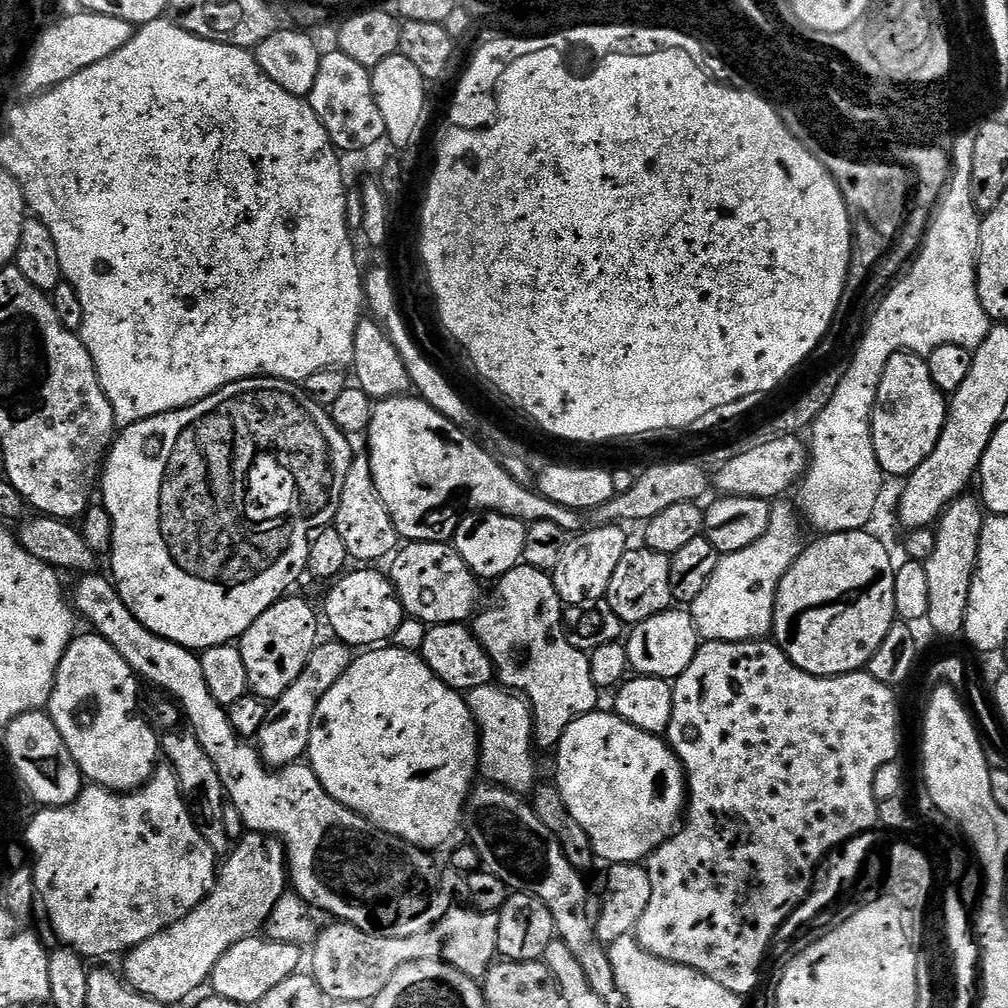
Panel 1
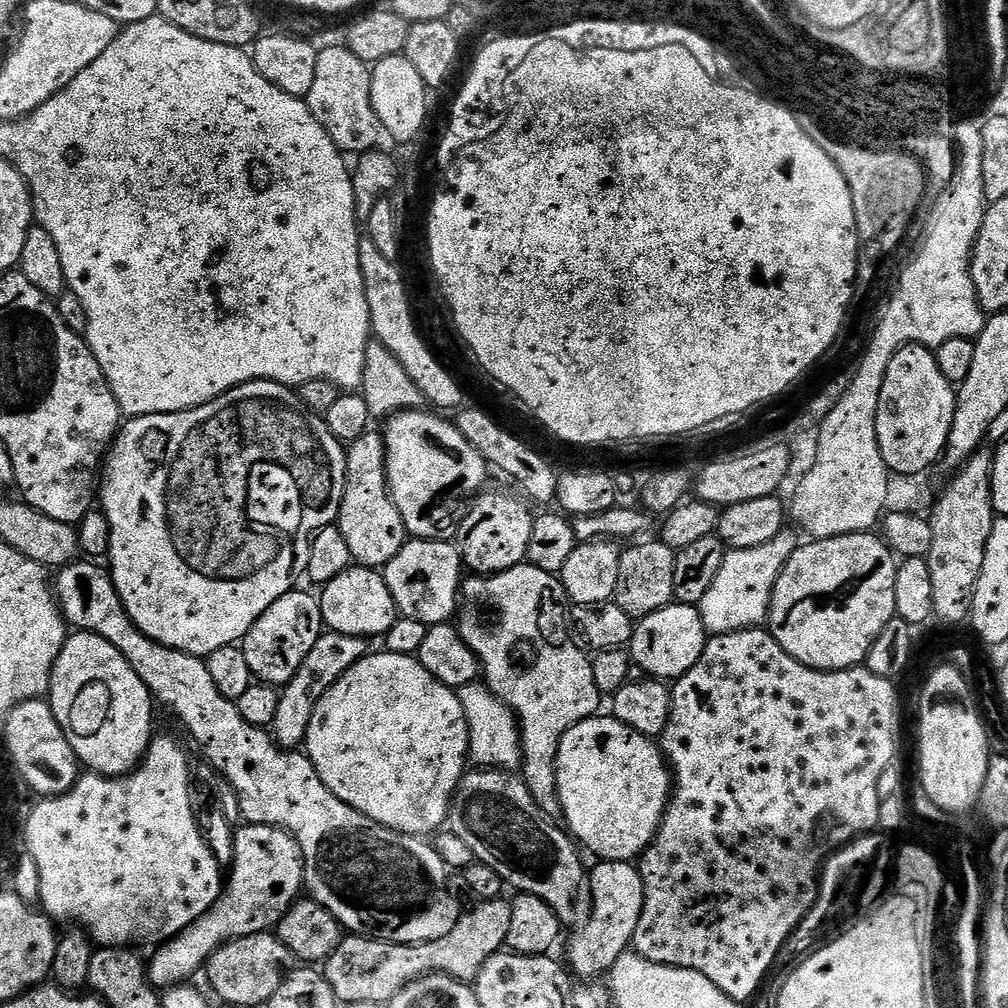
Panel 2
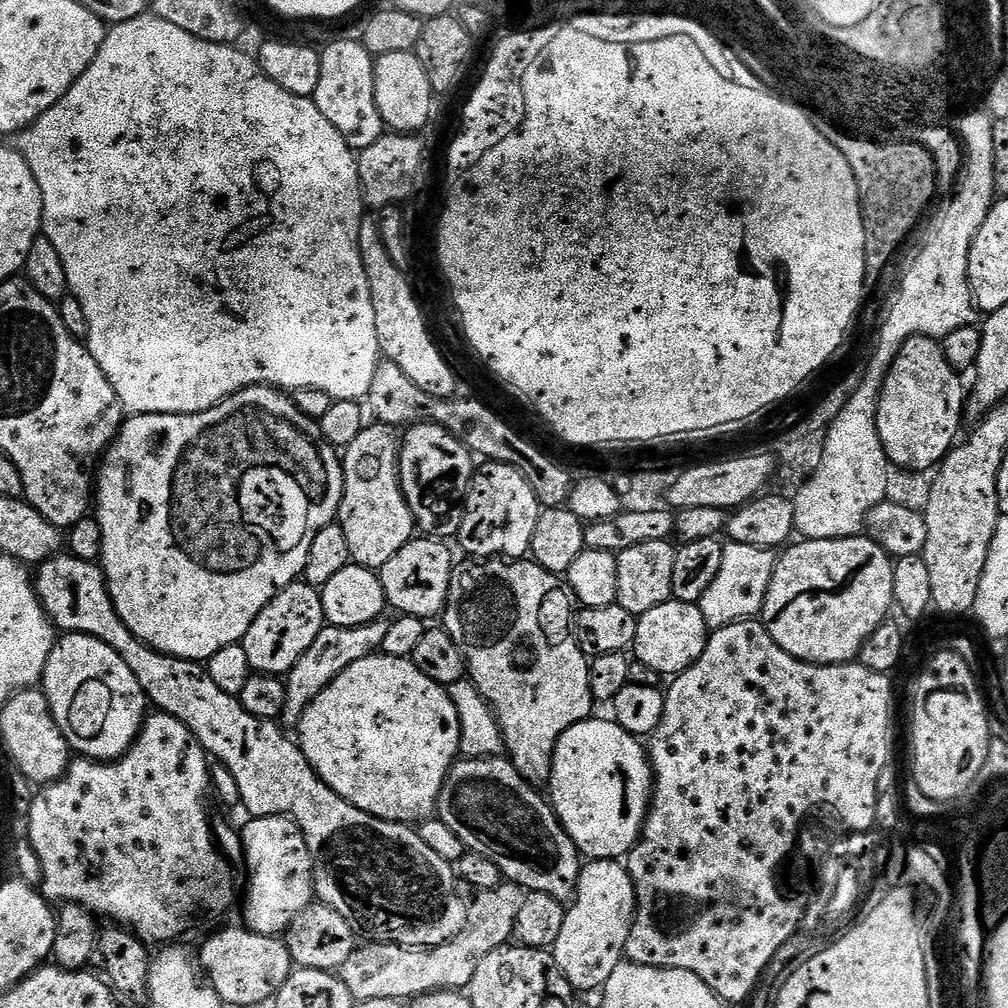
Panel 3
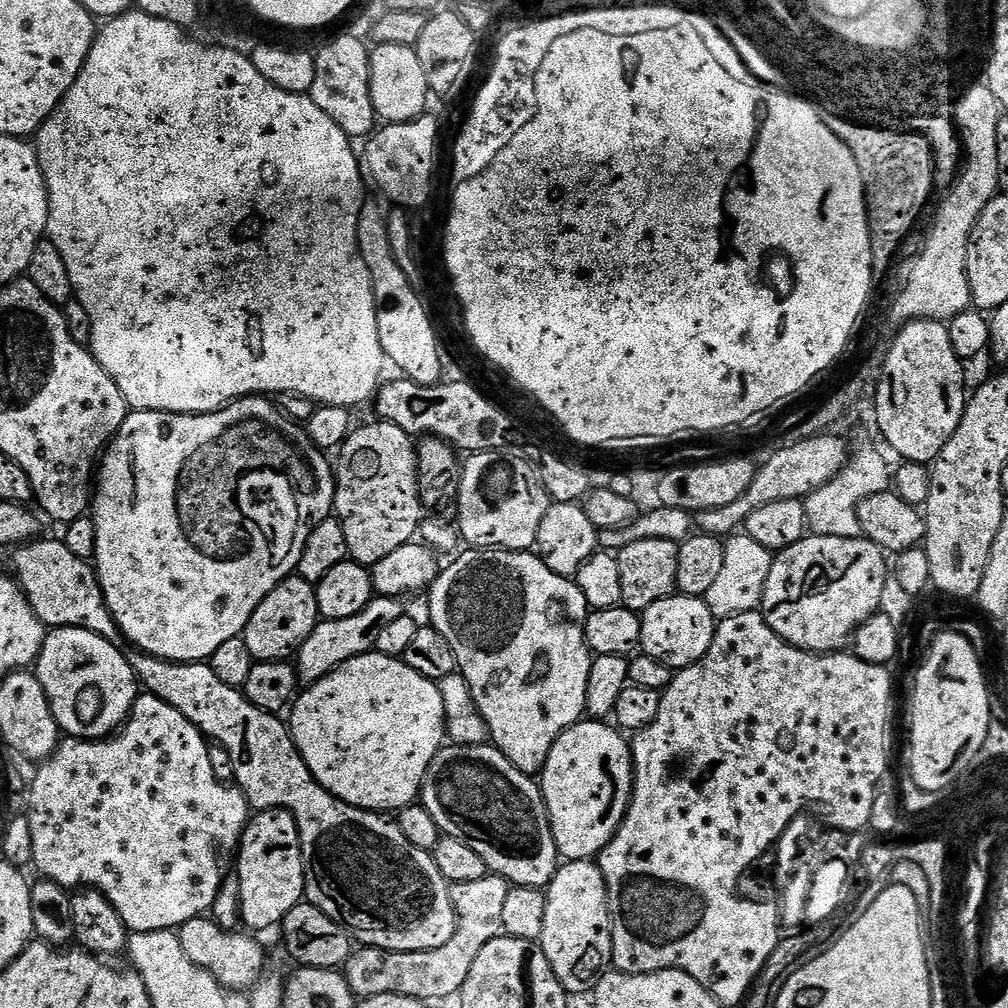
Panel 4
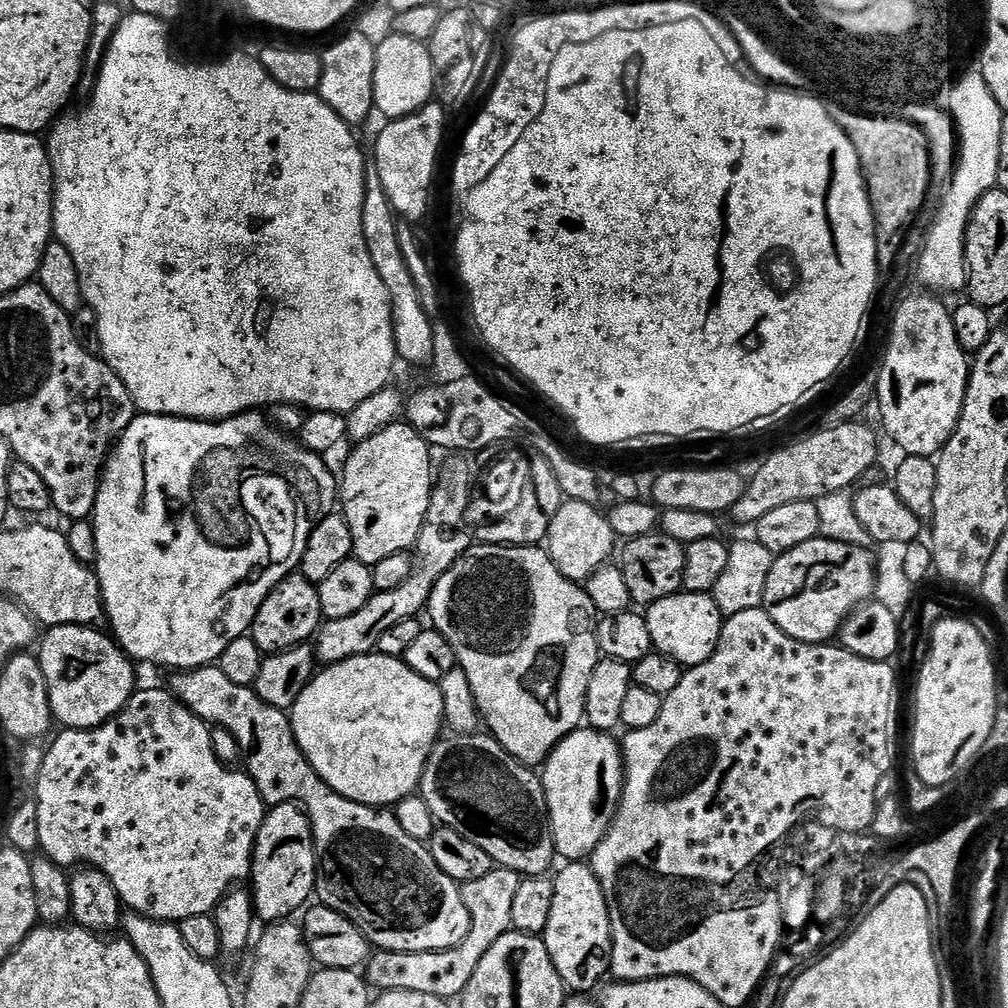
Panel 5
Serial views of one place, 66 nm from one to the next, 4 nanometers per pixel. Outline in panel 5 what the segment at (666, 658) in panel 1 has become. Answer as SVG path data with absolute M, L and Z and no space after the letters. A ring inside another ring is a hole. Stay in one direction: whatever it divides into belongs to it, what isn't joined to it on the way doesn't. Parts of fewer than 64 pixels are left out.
M681 590L675 592L670 598L662 598L658 602L647 605L644 621L650 630L653 649L666 658L674 658L674 662L678 662L684 665L685 669L689 669L706 662L706 658L710 658L716 653L716 647L720 641L720 632L724 629L725 617L718 610L715 600L709 593Z

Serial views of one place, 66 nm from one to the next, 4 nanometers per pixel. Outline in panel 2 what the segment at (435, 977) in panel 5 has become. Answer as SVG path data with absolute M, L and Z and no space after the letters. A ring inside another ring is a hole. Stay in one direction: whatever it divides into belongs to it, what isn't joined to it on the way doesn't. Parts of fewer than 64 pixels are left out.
M507 899L485 900L475 905L473 912L465 911L460 921L446 934L428 944L390 944L386 940L377 940L363 934L348 934L341 939L340 945L323 961L322 974L330 982L337 1000L341 1005L354 1006L358 1002L370 1002L373 1006L387 1005L388 1001L398 994L411 980L434 972L443 972L456 980L475 981L476 975L486 966L486 962L495 952L501 951L507 945L510 934L510 914L512 905Z

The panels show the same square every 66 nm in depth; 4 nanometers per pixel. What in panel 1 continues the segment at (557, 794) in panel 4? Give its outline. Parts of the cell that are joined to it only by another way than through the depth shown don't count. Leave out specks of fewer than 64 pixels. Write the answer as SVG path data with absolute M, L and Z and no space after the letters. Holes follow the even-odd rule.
M597 710L570 722L566 734L554 750L556 756L555 787L560 789L566 810L586 830L593 853L609 865L640 864L670 839L686 811L686 777L680 759L660 736L630 726L615 711Z

